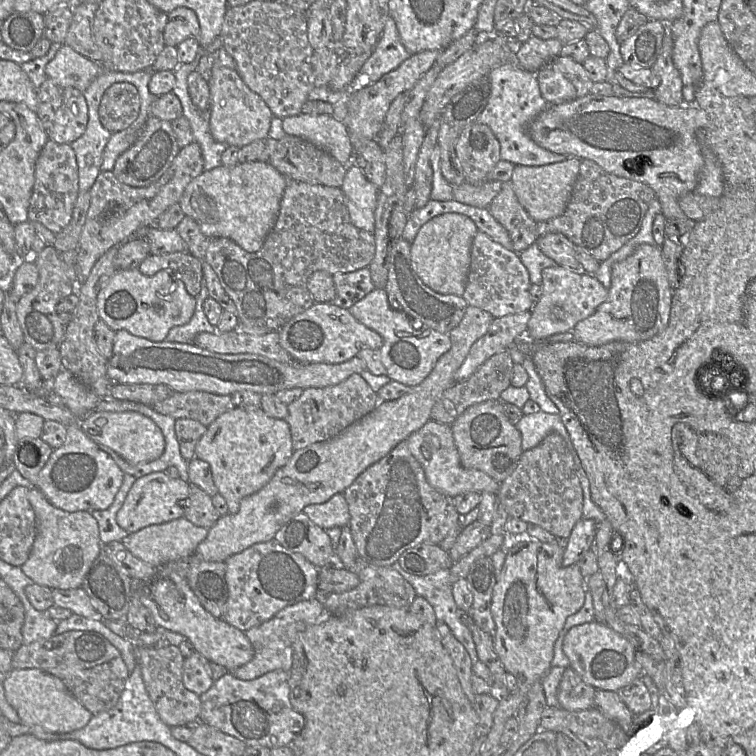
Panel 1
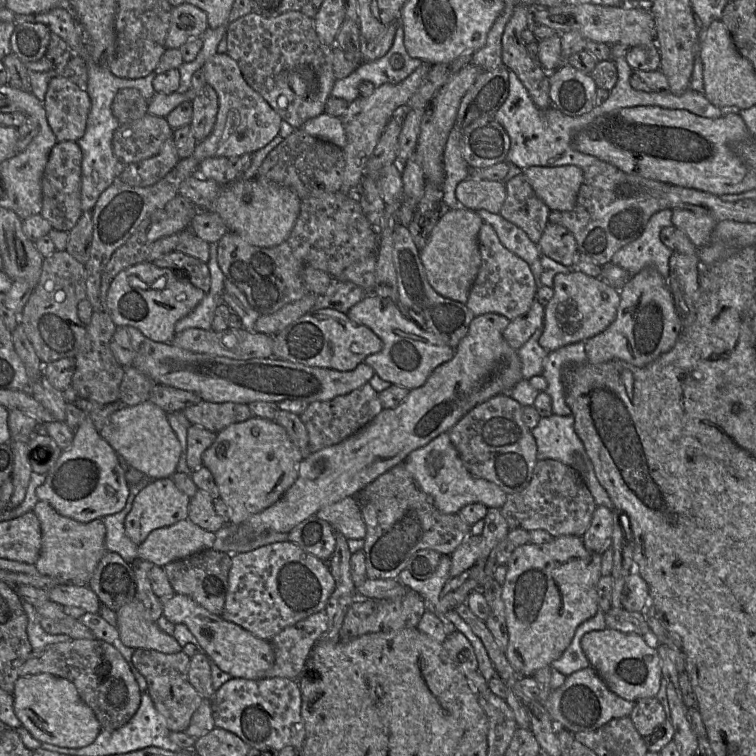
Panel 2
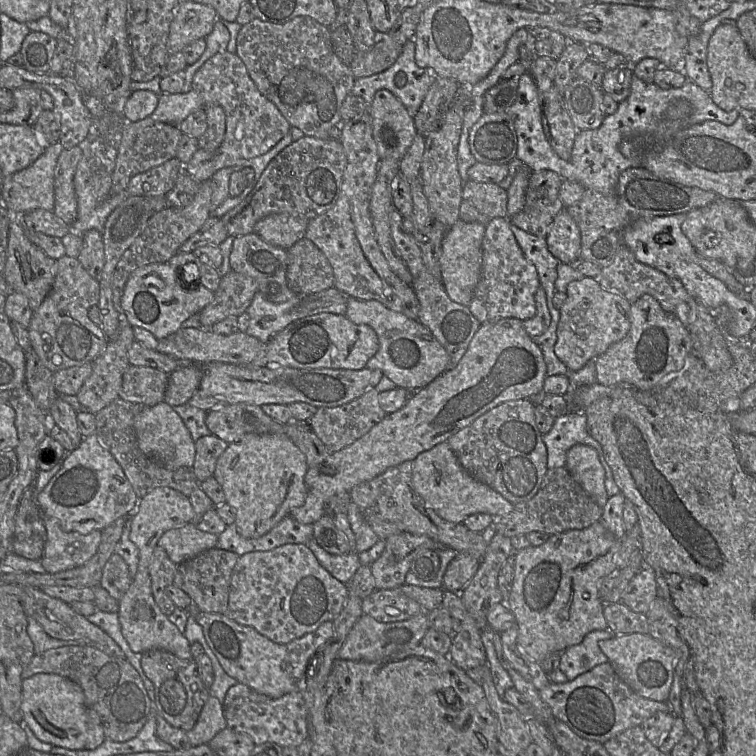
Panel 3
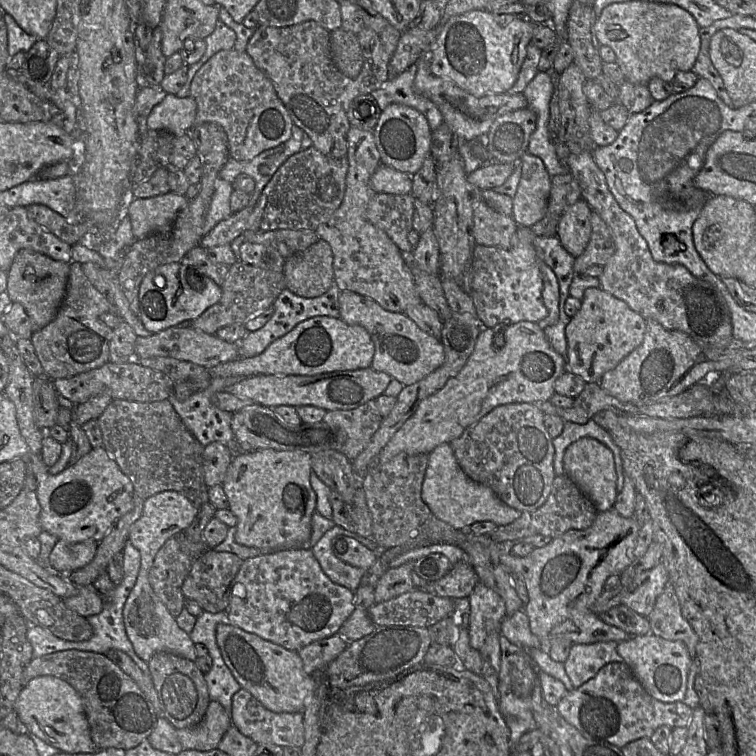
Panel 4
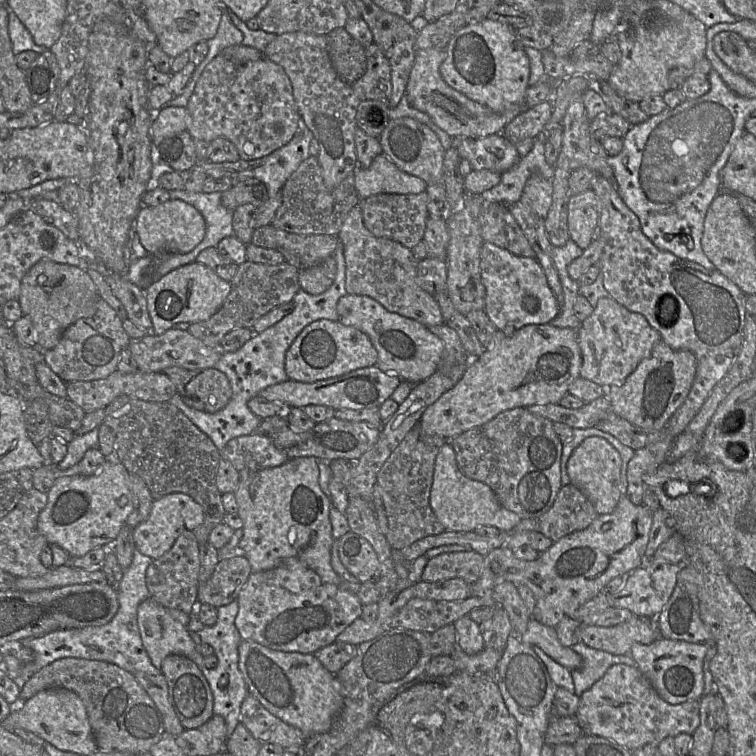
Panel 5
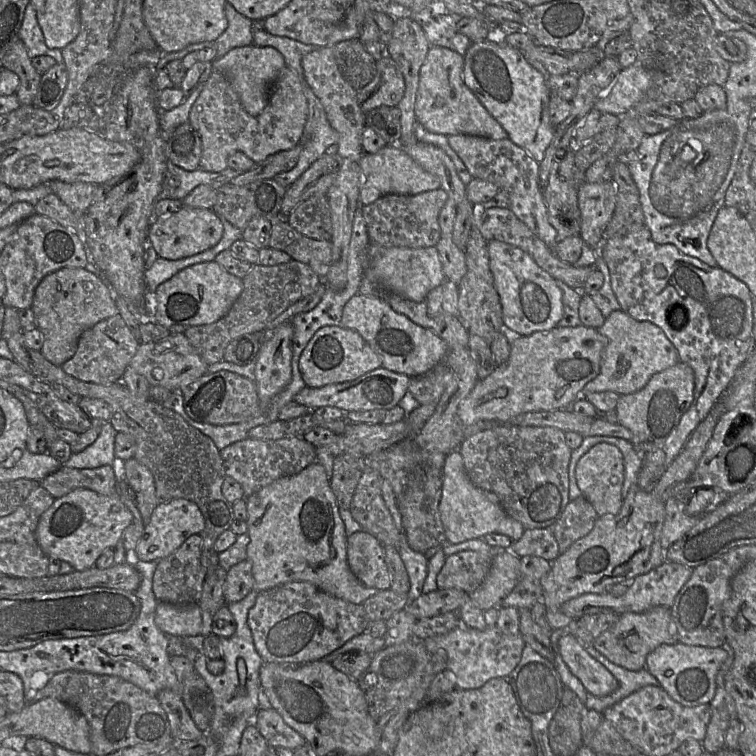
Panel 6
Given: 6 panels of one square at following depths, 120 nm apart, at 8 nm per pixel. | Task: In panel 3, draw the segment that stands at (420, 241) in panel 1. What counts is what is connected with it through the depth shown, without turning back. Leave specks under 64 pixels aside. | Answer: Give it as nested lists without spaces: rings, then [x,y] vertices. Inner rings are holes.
[[[459,219],[446,231],[442,241],[442,254],[440,258],[441,281],[451,300],[464,306],[468,306],[471,303],[481,276],[484,234],[485,225],[482,223],[465,222]]]

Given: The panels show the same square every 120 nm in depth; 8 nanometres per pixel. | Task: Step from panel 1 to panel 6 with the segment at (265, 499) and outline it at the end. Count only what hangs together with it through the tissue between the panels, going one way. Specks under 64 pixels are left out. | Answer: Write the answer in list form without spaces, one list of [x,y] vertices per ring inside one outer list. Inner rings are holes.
[[[583,326],[556,327],[549,331],[535,332],[528,336],[513,336],[510,339],[508,360],[497,365],[484,379],[479,379],[470,394],[460,403],[458,416],[467,427],[478,421],[508,422],[527,412],[570,409],[571,404],[581,396],[585,385],[600,372],[602,351],[606,338],[597,329]]]

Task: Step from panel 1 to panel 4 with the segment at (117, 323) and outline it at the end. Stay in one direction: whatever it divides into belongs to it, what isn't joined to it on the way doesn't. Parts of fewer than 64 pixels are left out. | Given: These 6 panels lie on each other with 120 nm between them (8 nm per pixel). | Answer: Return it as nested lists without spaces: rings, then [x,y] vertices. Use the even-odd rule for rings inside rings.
[[[171,263],[159,266],[144,277],[138,295],[138,316],[148,331],[159,333],[170,327],[177,327],[183,321],[193,321],[219,302],[222,296],[221,286],[209,277],[191,273],[193,268],[181,263]]]

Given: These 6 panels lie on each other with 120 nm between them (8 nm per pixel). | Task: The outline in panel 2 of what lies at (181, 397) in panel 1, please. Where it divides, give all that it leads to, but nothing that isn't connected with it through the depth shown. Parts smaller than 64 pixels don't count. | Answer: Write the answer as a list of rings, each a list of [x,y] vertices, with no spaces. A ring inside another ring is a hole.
[[[201,401],[186,408],[182,413],[192,425],[198,425],[214,433],[254,416],[247,404],[235,402],[213,403]]]

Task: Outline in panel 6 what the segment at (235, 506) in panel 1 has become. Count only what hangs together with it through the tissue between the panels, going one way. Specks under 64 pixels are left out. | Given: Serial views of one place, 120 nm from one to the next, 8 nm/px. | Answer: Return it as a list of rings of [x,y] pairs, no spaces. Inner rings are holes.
[[[314,462],[298,474],[279,478],[245,498],[249,544],[246,548],[247,559],[252,563],[254,578],[253,589],[265,591],[279,585],[303,581],[309,582],[320,590],[354,604],[363,604],[379,590],[363,585],[352,573],[347,562],[347,535],[340,517],[339,506],[331,489],[325,468]]]

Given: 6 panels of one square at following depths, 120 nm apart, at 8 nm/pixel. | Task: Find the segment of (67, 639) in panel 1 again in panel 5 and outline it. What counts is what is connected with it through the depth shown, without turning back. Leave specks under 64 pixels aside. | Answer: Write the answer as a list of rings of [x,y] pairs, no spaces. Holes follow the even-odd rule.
[[[74,657],[55,660],[24,684],[20,698],[26,701],[40,691],[52,688],[66,688],[81,698],[97,750],[142,754],[148,752],[166,731],[160,711],[133,674],[113,663]]]

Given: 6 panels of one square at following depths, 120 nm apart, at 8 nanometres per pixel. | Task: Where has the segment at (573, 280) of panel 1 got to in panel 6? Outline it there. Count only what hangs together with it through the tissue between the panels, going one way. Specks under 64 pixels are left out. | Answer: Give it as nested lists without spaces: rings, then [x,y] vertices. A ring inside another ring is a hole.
[[[622,310],[611,312],[597,330],[607,340],[601,355],[600,372],[585,385],[579,398],[585,398],[589,393],[605,391],[619,395],[635,393],[654,374],[680,362],[676,348],[658,326],[648,321],[637,321]]]

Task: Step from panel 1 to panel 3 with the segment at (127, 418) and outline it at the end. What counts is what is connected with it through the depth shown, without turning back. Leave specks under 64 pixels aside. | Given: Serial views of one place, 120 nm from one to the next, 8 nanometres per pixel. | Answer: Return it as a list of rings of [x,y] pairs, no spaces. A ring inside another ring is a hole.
[[[161,402],[147,406],[135,417],[134,428],[140,450],[148,457],[154,458],[168,469],[192,467],[195,460],[195,441],[183,420],[172,406]]]

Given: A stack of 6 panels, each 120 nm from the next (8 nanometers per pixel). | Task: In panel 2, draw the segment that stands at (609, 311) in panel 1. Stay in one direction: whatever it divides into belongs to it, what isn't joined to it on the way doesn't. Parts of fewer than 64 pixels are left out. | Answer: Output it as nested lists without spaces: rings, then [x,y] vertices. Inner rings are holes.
[[[646,267],[631,276],[620,291],[620,304],[614,322],[603,332],[584,341],[587,361],[600,364],[621,360],[644,367],[670,351],[682,331],[674,298],[666,279],[653,267]]]

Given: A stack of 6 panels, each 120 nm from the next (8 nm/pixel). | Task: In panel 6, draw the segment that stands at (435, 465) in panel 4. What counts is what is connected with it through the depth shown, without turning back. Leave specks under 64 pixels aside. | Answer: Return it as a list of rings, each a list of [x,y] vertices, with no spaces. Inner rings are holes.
[[[456,449],[445,456],[439,512],[447,541],[451,544],[483,538],[489,533],[504,534],[516,541],[525,531],[519,521],[504,511],[496,494],[481,489],[470,481],[465,471],[463,457]]]

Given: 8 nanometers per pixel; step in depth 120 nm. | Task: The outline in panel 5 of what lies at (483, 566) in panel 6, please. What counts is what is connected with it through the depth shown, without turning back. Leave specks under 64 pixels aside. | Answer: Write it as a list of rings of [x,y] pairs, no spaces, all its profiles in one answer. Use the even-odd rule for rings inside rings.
[[[475,551],[443,553],[428,560],[421,581],[438,582],[462,578],[473,584],[479,579],[483,565],[484,556]]]

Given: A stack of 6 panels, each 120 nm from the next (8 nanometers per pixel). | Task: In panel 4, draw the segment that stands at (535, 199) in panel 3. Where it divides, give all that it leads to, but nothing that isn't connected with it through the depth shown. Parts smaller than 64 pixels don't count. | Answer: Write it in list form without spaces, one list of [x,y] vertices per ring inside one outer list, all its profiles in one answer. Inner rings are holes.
[[[570,172],[551,177],[551,190],[545,216],[530,227],[538,237],[550,237],[566,209],[581,199],[581,189]]]

